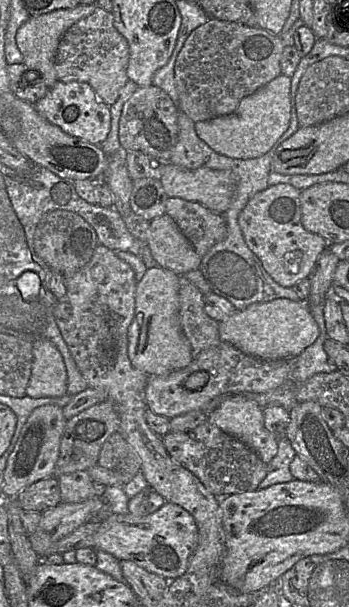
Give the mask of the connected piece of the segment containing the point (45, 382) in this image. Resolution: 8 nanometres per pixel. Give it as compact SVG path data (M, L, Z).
M47 339L33 343L33 362L26 396L61 397L67 393L67 371L57 347Z

